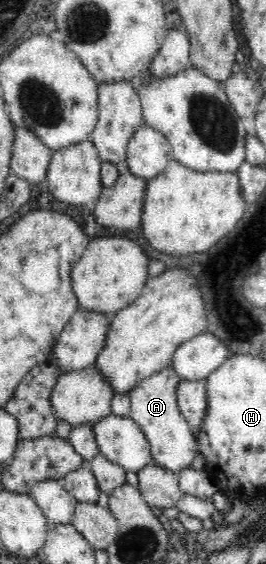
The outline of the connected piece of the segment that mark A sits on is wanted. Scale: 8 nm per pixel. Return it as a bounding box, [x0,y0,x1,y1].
[127,367,198,473]

